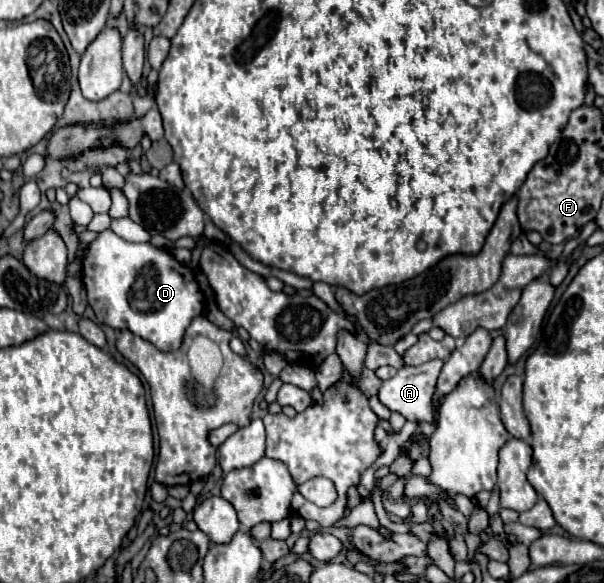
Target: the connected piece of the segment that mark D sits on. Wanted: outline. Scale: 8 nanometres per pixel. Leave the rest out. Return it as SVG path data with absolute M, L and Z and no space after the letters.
M112 230L100 232L98 238L88 246L82 280L88 292L88 304L92 306L100 324L110 326L114 330L130 330L132 334L152 342L162 352L172 352L180 348L186 328L190 326L192 318L196 318L204 308L202 292L188 266L180 264L168 250L154 248L148 242L146 244L126 242Z

